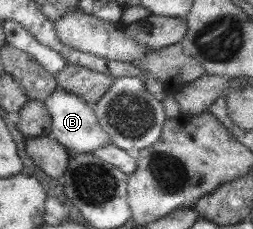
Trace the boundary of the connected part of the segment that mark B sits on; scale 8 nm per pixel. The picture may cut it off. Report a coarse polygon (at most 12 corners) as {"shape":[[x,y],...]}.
{"shape":[[58,87],[49,136],[77,154],[109,144],[92,104]]}

